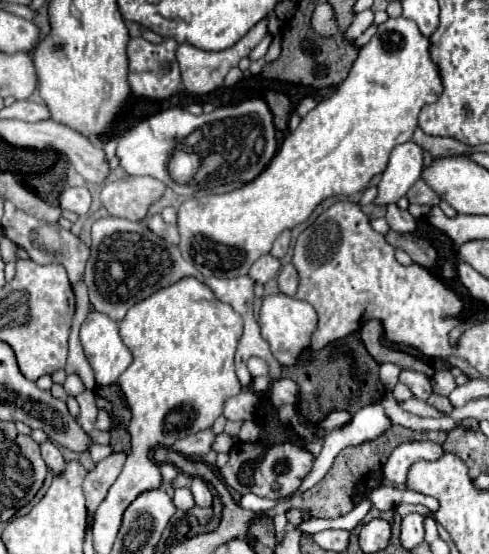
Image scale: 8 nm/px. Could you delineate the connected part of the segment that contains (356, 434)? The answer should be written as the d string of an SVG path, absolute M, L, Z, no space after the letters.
M371 403L365 405L361 411L357 411L351 421L343 427L337 427L333 431L329 431L323 437L323 449L321 453L315 457L311 473L307 473L307 477L303 477L299 489L287 497L283 497L283 501L291 499L293 495L301 495L307 489L311 489L315 483L319 483L325 473L331 469L337 453L349 445L361 445L367 441L377 439L381 433L385 433L389 427L393 425L393 421L385 415L385 409L381 403Z

